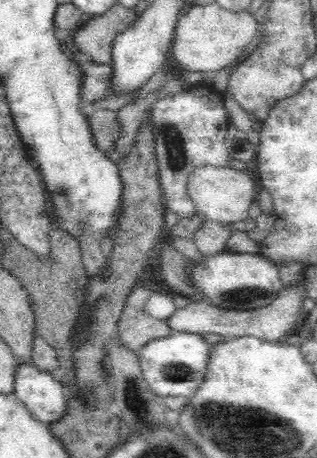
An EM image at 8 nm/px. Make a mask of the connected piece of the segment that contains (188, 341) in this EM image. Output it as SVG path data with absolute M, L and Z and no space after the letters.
M173 330L167 337L149 341L138 351L141 373L149 388L159 397L187 396L191 398L204 386L212 357L212 346L198 333Z

